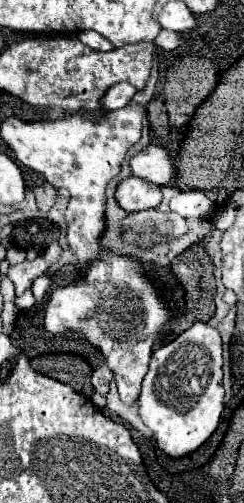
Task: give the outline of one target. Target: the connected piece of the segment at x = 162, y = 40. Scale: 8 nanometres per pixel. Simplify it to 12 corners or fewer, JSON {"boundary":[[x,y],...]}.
{"boundary":[[161,30],[155,38],[163,50],[175,50],[179,36],[169,30]]}

